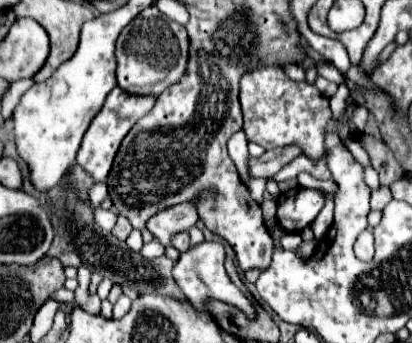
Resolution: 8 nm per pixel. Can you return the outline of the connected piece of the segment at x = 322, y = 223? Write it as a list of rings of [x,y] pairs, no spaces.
[[[324,191],[324,207],[323,212],[320,212],[316,219],[312,222],[311,229],[317,240],[322,239],[332,225],[332,215],[334,215],[334,195]]]

